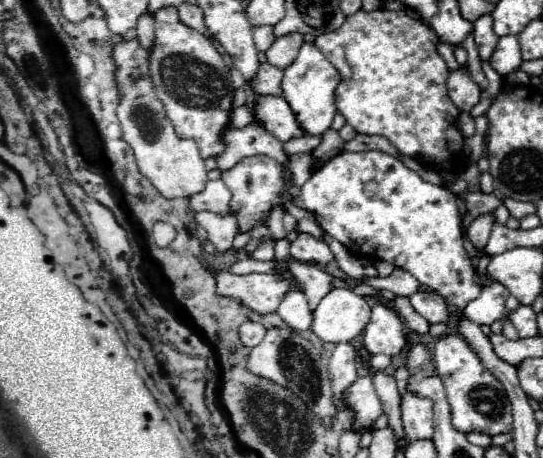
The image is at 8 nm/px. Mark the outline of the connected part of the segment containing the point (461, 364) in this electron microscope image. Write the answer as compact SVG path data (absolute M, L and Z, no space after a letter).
M446 335L436 343L436 373L444 383L448 403L452 407L452 425L462 431L480 431L486 435L510 433L512 431L512 413L506 391L500 381L482 367L478 355L468 347L460 335Z

